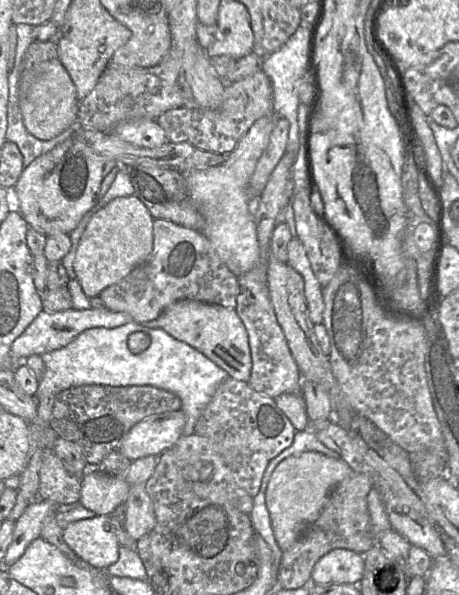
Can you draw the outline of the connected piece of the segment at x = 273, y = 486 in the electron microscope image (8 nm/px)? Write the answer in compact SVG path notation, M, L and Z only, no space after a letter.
M313 451L289 456L276 466L266 488L265 501L275 540L282 551L290 548L304 530L318 519L331 492L352 472L341 458L334 459Z

